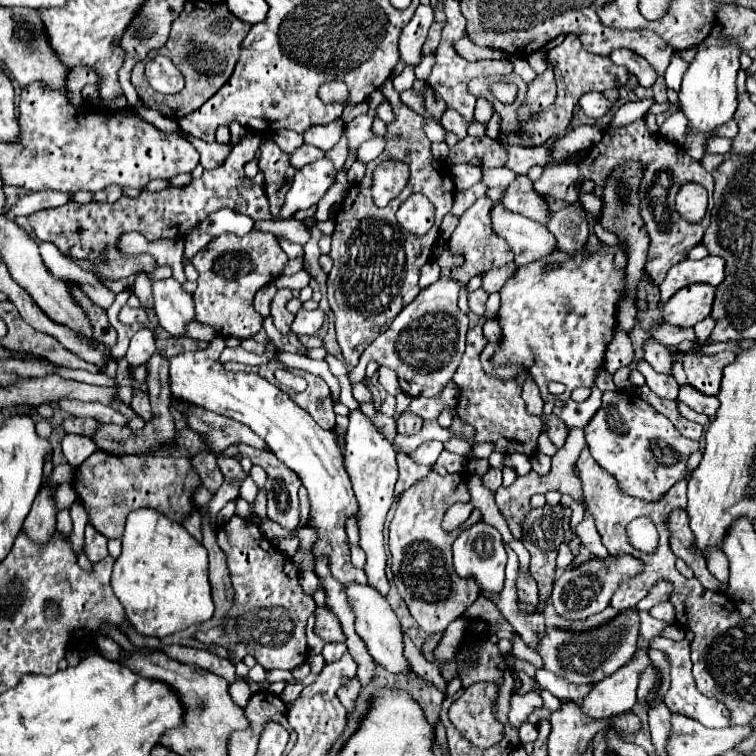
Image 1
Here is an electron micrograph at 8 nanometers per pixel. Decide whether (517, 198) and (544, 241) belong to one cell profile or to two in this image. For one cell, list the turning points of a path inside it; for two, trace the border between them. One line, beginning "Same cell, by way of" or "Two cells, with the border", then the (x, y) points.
Two cells, with the border (500, 202), (505, 209), (508, 209), (513, 213), (524, 215), (525, 217), (532, 219), (533, 221), (538, 221), (540, 224), (547, 226)

